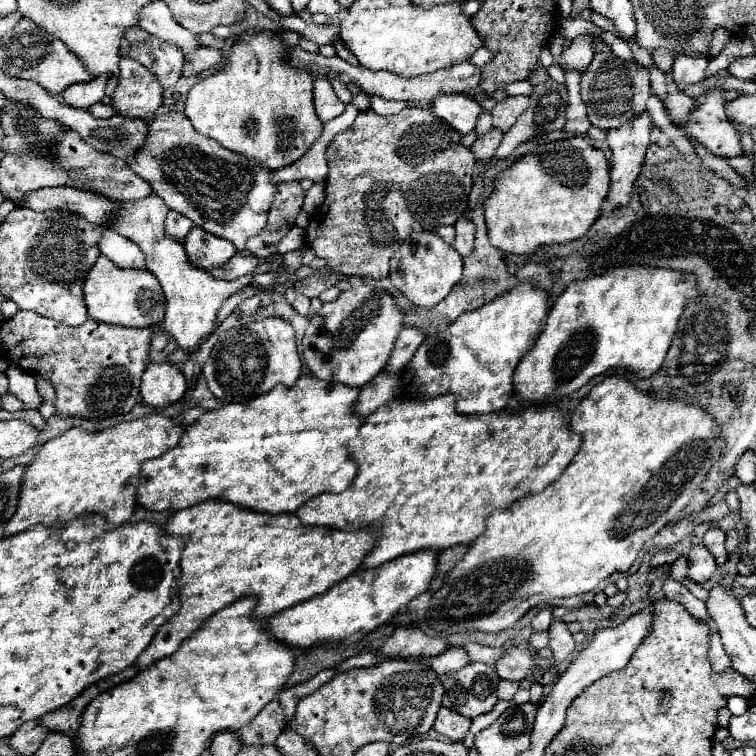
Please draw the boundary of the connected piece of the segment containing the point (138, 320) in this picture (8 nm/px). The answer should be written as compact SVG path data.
M104 256L98 258L86 276L84 300L90 318L104 324L150 328L160 326L166 314L166 296L148 270L122 270Z

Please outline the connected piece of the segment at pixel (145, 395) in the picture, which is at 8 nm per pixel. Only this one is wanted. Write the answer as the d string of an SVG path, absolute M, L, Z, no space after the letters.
M150 362L142 374L140 394L148 406L168 406L178 402L186 392L184 374L170 362Z

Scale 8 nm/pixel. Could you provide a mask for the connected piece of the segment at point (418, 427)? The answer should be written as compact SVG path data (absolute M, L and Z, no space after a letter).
M450 392L434 396L434 398L426 398L426 400L400 400L398 398L398 400L392 400L390 404L380 406L380 410L376 410L374 414L366 416L358 436L352 438L352 442L348 444L348 450L352 452L352 458L358 462L358 476L354 478L354 482L340 494L320 494L320 496L308 500L304 506L300 506L296 510L296 516L304 524L318 524L318 526L340 528L340 530L344 530L344 528L356 530L356 528L362 528L362 526L382 528L380 540L376 542L370 556L364 558L364 562L362 562L362 568L376 568L376 566L380 566L380 564L384 564L388 560L394 560L394 558L398 558L402 554L408 554L408 552L426 550L426 548L446 550L446 548L452 548L452 546L456 546L460 542L476 540L480 534L484 534L486 518L494 510L506 510L512 502L516 502L516 498L522 498L526 494L534 494L534 492L544 490L550 482L554 482L568 468L568 464L572 462L572 458L576 456L576 452L582 446L582 436L576 434L570 428L568 416L564 416L564 412L558 406L528 406L528 408L524 408L520 412L500 410L500 412L490 412L490 414L484 414L484 416L468 416L468 414L460 414L456 410L456 398L458 398L458 394L450 394Z

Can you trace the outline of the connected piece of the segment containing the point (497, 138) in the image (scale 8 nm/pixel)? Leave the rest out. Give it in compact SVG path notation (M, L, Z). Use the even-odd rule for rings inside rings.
M492 128L490 132L486 132L484 136L480 136L474 144L472 144L472 150L474 150L474 154L478 156L478 160L482 160L482 158L490 158L492 154L494 154L494 150L498 148L498 144L502 142L502 130L498 130L498 128Z

